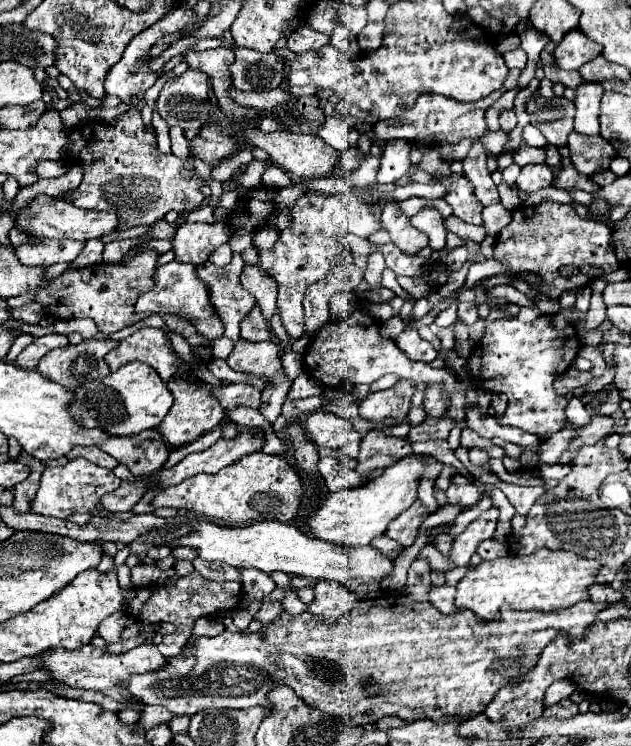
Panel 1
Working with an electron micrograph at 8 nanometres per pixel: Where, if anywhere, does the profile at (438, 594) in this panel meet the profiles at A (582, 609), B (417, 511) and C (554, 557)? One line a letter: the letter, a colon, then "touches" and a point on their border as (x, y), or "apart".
A: touches (440, 610)
B: apart
C: touches (454, 599)

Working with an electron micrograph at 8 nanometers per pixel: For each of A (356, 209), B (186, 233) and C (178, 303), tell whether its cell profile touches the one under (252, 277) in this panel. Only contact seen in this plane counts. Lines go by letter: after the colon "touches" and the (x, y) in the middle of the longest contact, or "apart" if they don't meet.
A: touches (274, 279)
B: apart
C: apart

